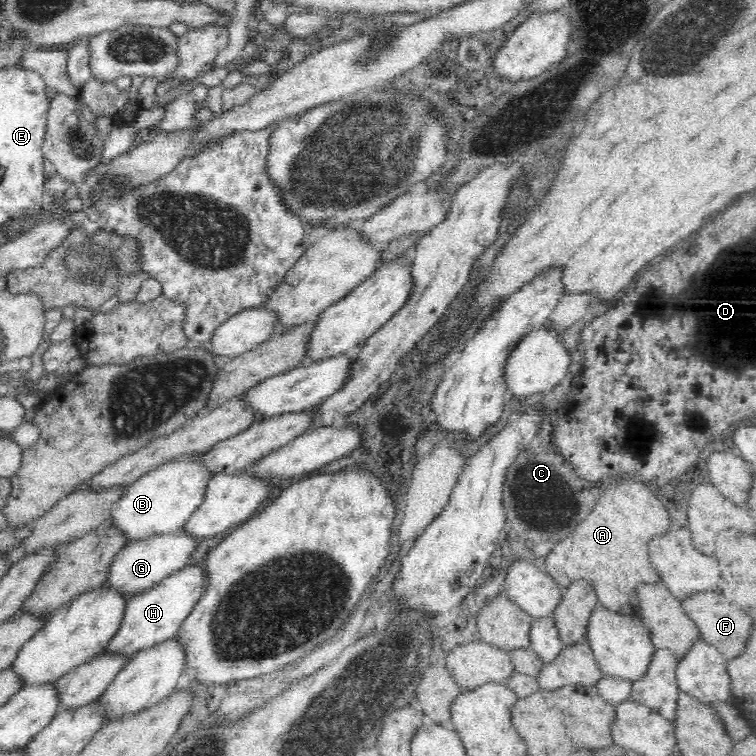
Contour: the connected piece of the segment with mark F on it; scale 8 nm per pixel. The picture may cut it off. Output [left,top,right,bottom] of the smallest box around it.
[681,589,753,660]

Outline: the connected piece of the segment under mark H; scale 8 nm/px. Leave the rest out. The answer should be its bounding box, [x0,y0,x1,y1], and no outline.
[100,563,205,659]

